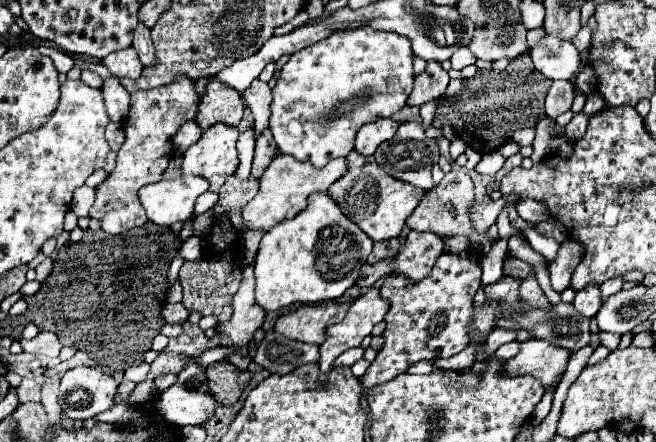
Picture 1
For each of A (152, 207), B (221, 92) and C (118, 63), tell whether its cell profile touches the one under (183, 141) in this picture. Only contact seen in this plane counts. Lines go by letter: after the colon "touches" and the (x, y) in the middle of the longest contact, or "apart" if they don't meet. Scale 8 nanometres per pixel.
A: apart
B: touches (198, 125)
C: apart

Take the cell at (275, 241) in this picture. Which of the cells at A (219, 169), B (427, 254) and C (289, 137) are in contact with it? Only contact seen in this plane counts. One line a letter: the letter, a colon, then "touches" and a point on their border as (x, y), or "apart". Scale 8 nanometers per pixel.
A: apart
B: touches (359, 272)
C: apart

